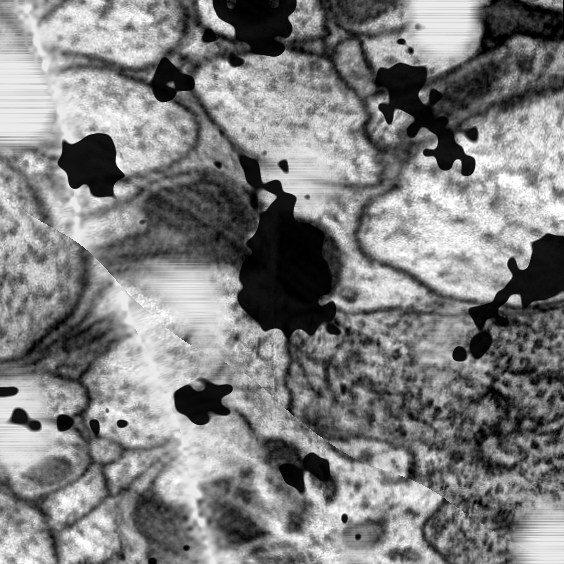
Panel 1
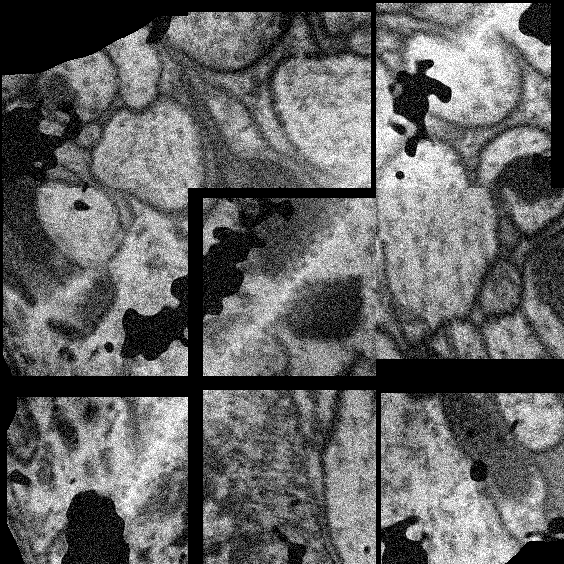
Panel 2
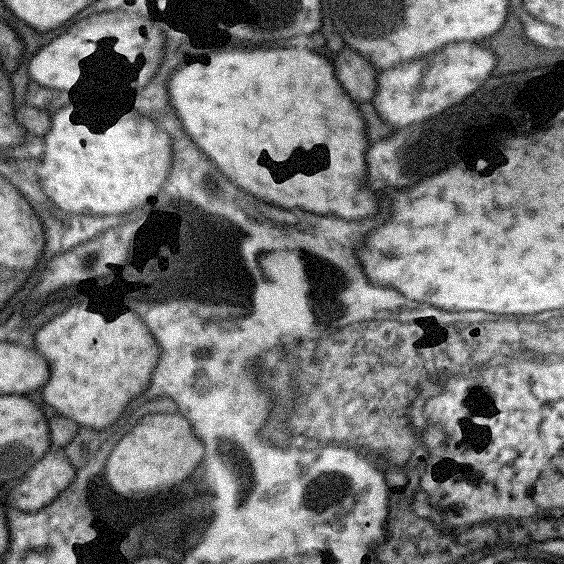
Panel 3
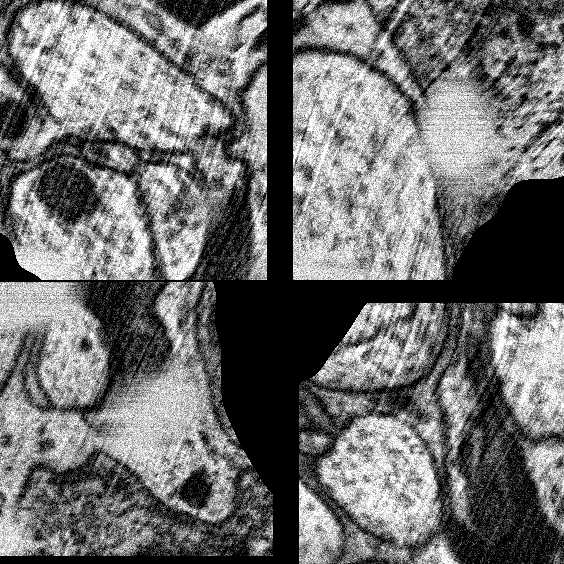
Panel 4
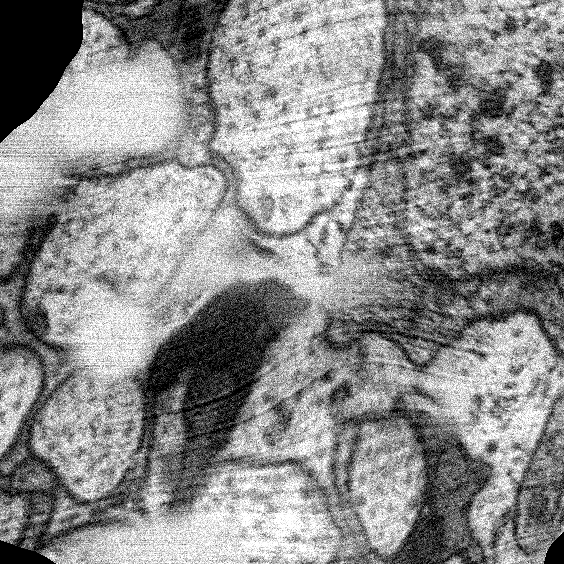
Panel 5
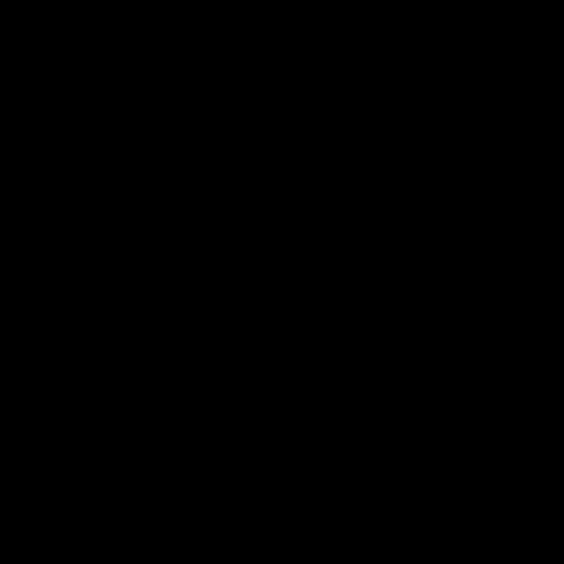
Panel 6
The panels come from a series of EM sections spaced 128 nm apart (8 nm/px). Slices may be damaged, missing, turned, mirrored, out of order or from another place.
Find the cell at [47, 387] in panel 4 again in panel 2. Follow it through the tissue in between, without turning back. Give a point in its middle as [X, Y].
[81, 222]

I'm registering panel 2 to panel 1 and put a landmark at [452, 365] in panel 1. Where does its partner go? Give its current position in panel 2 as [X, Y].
[245, 478]

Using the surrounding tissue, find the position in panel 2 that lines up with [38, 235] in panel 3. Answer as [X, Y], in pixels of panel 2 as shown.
[237, 48]

